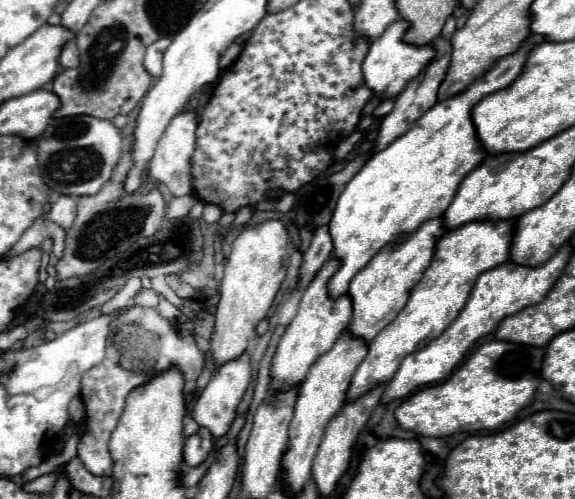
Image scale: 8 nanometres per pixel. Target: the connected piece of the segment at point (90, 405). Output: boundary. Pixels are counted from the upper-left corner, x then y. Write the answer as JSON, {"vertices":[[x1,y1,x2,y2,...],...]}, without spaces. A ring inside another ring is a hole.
{"vertices":[[107,352,107,358,91,368,89,372,85,372,83,380,81,380,81,400,87,408,87,416,85,416,85,434,81,436,81,442,79,442,79,448,77,448,77,456,81,458,83,466,95,474,95,476,111,476,111,466,113,466,113,460,111,460,111,454,109,454,109,436,111,432,115,430,117,426,117,420,123,412,123,406,125,406,125,396,141,386,143,382,147,382,149,376,141,376,141,374,135,374,135,372,129,372,125,370,121,364,119,364,119,352]]}

